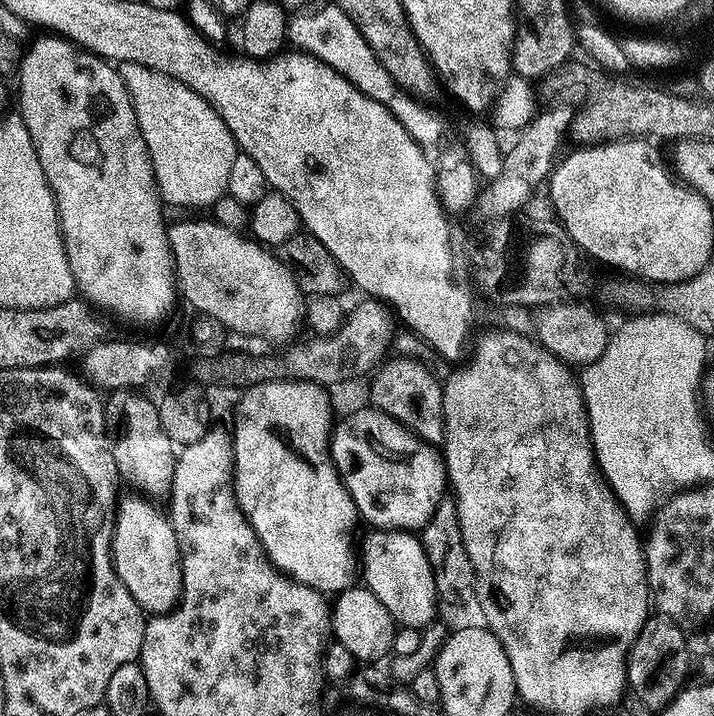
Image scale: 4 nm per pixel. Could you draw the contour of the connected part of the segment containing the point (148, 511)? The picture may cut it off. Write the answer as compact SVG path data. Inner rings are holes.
M147 499L119 501L116 530L112 534L112 564L134 602L148 614L171 612L180 603L182 566L180 547L169 517L162 516Z

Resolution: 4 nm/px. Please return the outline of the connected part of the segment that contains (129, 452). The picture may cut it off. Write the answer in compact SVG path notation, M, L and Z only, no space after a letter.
M132 390L113 391L106 400L106 423L109 433L114 437L112 440L112 453L116 463L116 475L121 481L124 480L132 488L137 488L139 495L144 498L152 496L167 497L172 491L172 479L176 469L177 453L174 451L174 441L162 430L160 421L160 409L157 401L147 400L144 396L135 396Z

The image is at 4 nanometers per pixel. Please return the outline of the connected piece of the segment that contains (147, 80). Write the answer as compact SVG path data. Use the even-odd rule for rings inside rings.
M121 61L116 69L127 88L127 93L130 94L139 129L142 130L143 141L146 142L150 154L161 201L174 206L211 207L227 193L231 164L239 152L229 127L222 122L221 116L214 110L212 104L206 102L185 83L178 82L176 78L171 78L153 68L143 67L140 63L128 61Z

